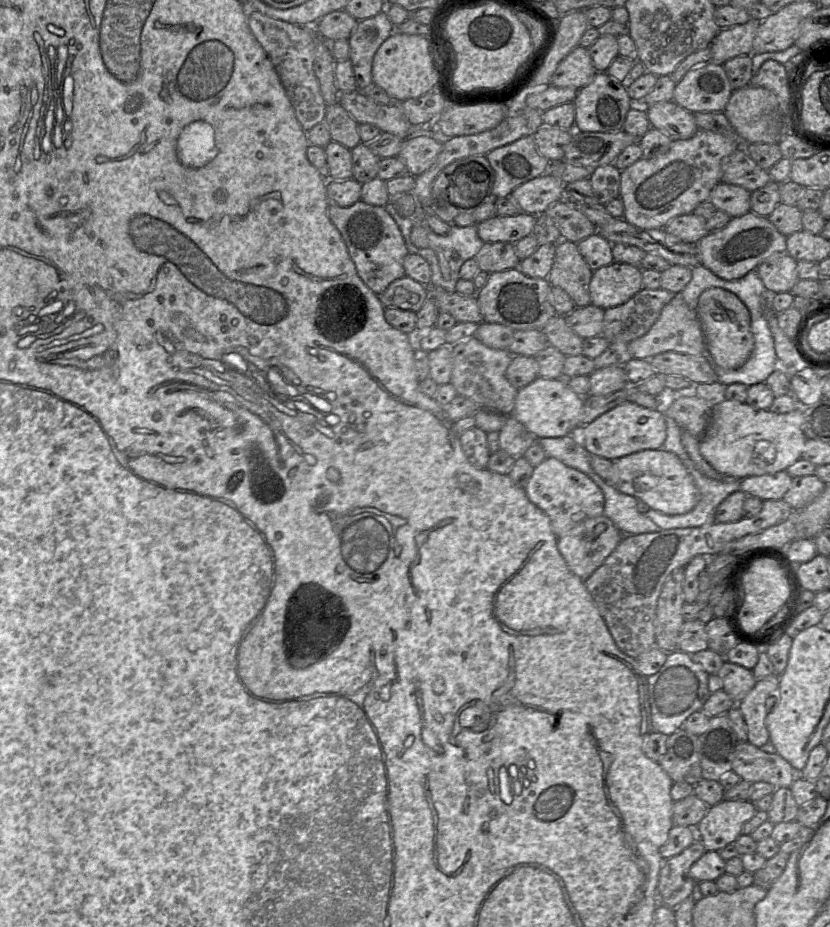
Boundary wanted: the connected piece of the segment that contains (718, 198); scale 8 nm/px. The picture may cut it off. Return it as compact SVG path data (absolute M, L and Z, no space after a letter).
M719 182L712 189L709 200L717 210L734 218L751 211L750 195L751 192L741 186Z

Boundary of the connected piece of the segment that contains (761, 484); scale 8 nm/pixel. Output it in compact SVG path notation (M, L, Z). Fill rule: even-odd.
M787 471L749 476L740 480L739 490L762 501L780 500L790 488L792 479Z

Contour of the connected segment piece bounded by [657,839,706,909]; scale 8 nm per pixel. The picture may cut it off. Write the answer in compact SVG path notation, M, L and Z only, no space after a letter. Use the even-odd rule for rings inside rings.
M696 839L681 853L664 861L658 879L659 904L674 909L691 897L697 882L690 875L691 866L706 852L700 839Z

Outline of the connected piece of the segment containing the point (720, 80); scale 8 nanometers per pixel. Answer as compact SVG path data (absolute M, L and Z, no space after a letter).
M708 62L689 70L676 84L673 101L690 112L724 112L733 90L723 65Z

